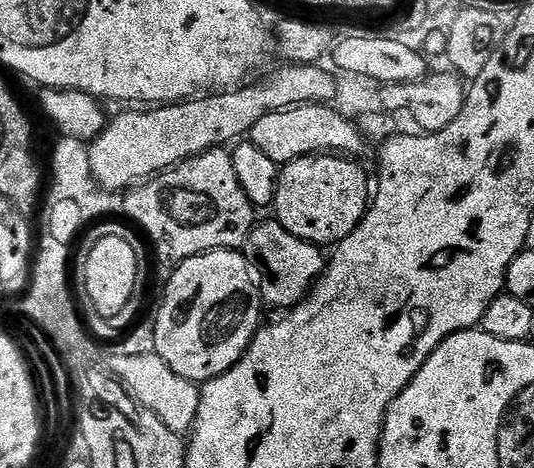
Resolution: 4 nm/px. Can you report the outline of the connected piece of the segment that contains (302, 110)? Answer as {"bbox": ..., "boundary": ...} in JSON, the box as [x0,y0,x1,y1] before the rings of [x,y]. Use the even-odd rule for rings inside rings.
{"bbox":[251,104,367,164],"boundary":[[[302,104],[286,110],[270,110],[251,132],[251,141],[255,148],[260,148],[271,160],[279,164],[293,162],[308,154],[314,156],[322,152],[336,152],[342,156],[357,156],[364,146],[367,146],[357,128],[356,121],[344,118],[329,104]]]}

